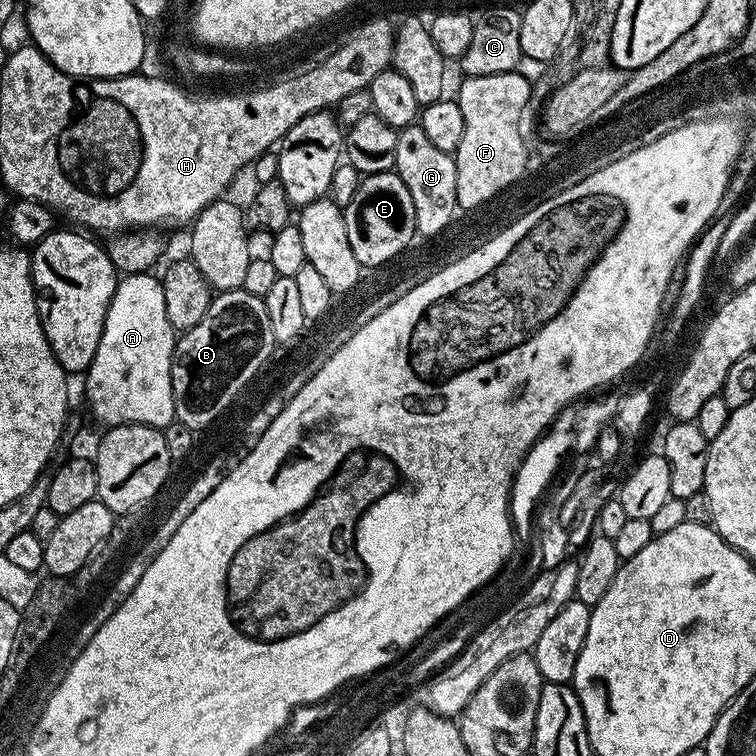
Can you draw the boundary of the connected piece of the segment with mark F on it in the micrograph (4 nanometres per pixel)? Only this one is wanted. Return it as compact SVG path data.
M518 70L485 76L464 76L461 81L460 93L454 96L457 106L462 110L464 123L462 142L458 142L458 150L454 154L458 174L456 203L461 209L480 210L486 201L511 188L529 167L527 148L518 134L518 120L530 98L532 81Z

